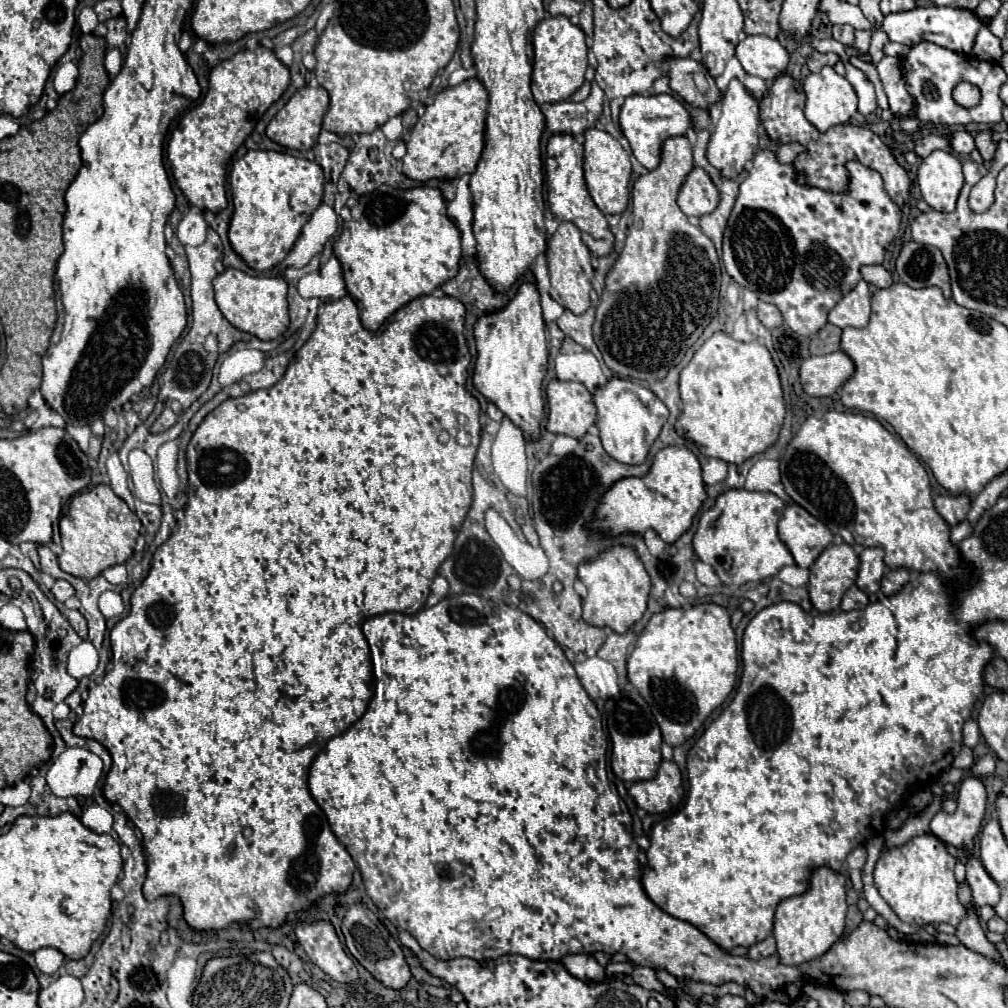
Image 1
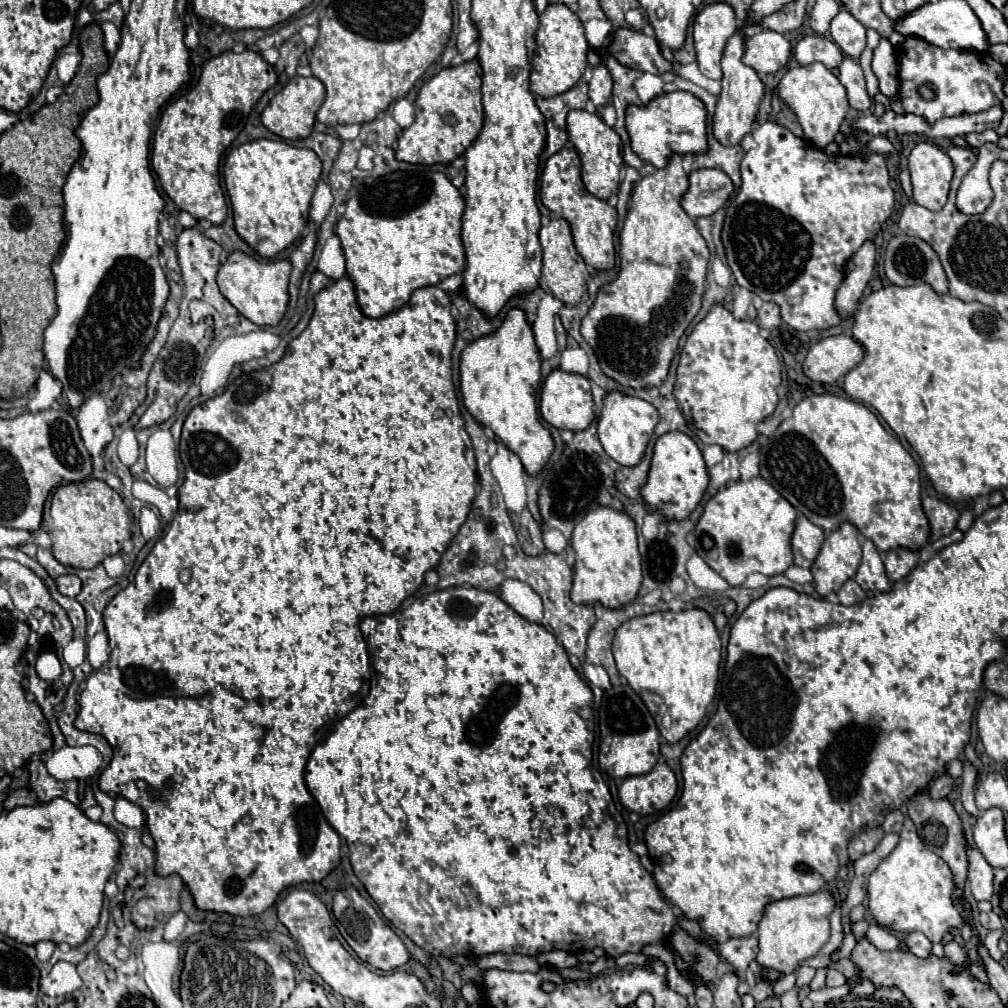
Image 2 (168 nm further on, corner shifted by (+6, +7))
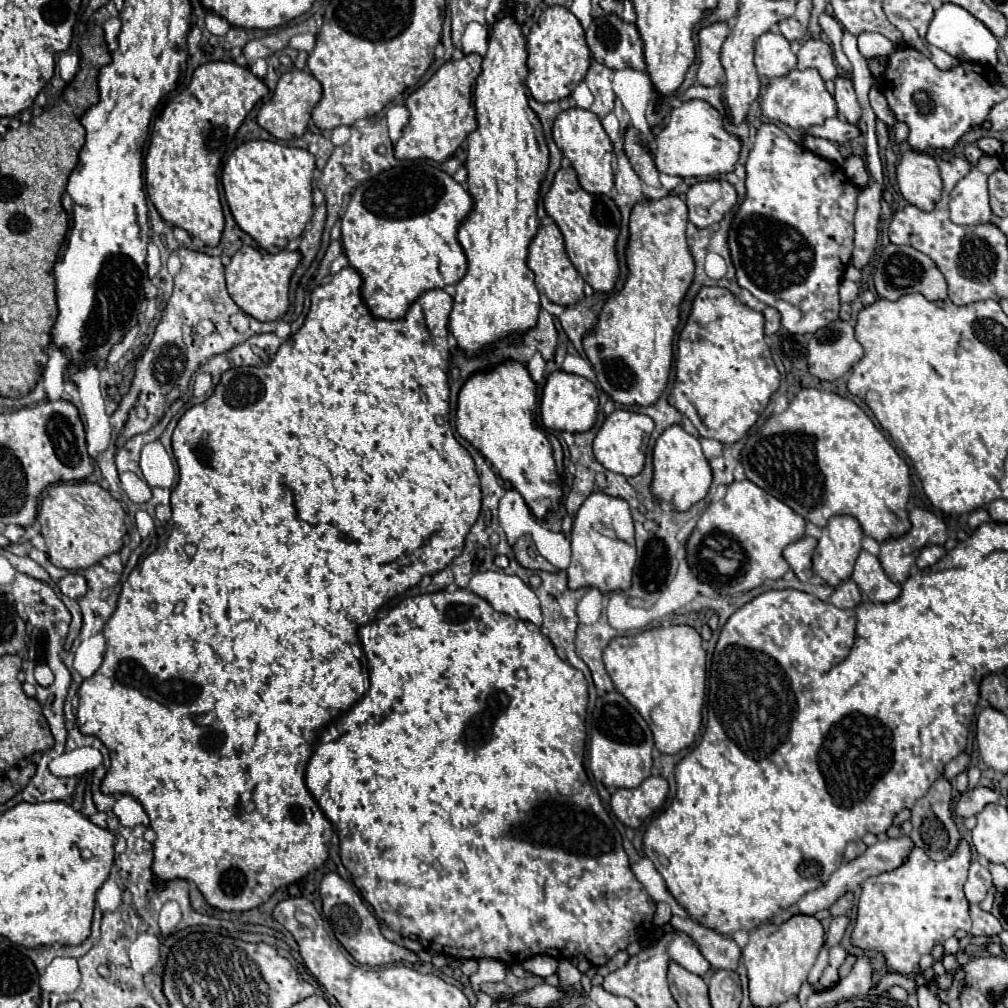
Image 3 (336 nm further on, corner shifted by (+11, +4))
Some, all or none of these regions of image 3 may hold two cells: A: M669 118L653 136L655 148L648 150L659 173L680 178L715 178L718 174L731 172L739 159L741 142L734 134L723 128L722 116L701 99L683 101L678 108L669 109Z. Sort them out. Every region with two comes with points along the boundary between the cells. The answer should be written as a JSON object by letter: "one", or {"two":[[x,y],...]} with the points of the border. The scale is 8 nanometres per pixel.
{"A":"one"}

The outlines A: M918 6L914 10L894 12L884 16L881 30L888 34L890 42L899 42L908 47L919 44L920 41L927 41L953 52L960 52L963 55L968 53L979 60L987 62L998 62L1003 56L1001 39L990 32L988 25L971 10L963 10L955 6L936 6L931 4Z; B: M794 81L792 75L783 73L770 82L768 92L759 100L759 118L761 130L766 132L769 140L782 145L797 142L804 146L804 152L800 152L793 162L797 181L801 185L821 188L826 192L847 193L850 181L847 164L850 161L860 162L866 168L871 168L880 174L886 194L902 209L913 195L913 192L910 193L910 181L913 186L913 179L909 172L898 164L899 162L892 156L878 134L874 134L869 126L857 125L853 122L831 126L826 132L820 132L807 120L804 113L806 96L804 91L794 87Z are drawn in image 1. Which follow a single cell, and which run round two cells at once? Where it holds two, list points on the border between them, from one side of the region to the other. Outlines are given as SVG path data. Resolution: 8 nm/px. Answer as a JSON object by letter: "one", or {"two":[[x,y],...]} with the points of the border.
{"A":{"two":[[984,22],[979,27],[969,52]]},"B":"one"}

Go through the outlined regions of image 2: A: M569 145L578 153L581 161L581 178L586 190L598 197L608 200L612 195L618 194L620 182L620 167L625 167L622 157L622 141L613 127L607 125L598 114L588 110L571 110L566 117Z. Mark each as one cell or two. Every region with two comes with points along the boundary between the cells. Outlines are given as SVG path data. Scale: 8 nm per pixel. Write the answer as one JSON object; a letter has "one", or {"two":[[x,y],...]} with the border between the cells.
{"A":"one"}

